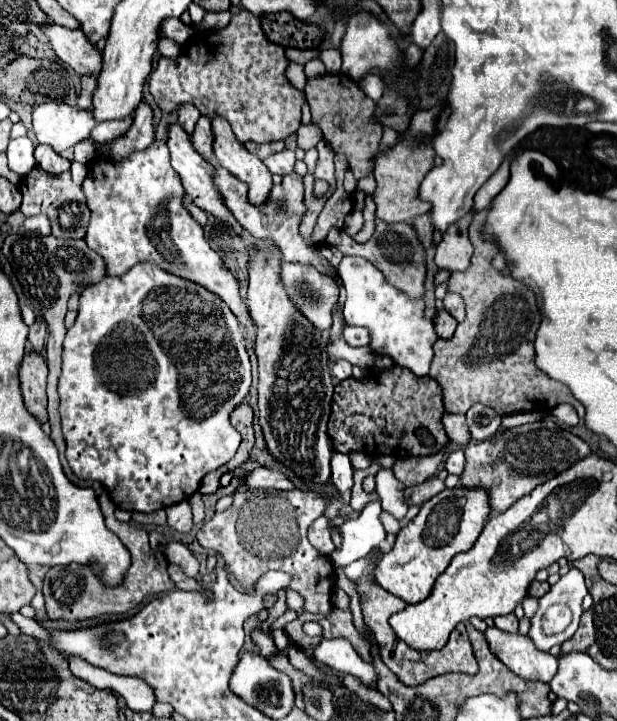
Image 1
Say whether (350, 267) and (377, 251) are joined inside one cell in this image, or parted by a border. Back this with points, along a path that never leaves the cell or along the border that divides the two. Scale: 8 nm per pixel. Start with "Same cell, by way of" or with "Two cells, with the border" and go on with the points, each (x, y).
Two cells, with the border (344, 257), (354, 256), (368, 260), (379, 272), (382, 272), (385, 280), (391, 286), (401, 289), (410, 298), (422, 299)

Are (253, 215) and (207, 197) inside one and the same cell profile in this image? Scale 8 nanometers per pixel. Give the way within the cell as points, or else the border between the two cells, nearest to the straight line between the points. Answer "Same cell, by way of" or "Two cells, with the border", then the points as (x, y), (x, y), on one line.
Two cells, with the border (215, 166), (212, 177), (214, 187), (218, 190), (218, 195), (221, 195), (223, 204), (232, 213), (234, 219), (244, 228), (245, 234)

